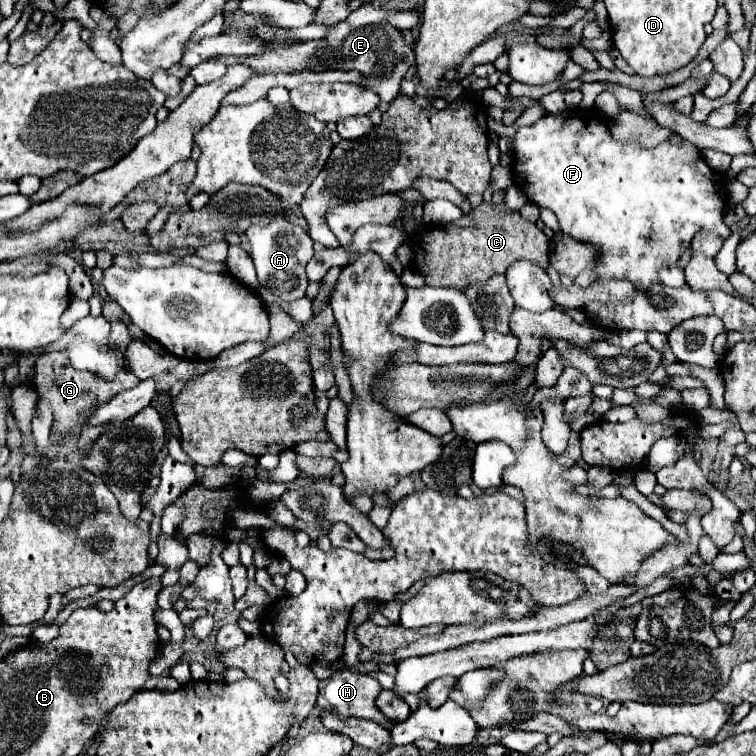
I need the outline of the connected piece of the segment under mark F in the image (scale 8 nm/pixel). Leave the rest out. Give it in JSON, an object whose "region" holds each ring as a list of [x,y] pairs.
{"region":[[[548,114],[548,116],[540,118],[540,120],[536,120],[534,124],[522,126],[518,130],[516,140],[514,140],[514,168],[512,168],[512,176],[514,176],[514,186],[520,188],[528,196],[530,202],[534,202],[534,204],[538,204],[542,208],[550,208],[556,214],[562,234],[566,234],[566,236],[570,236],[570,238],[574,238],[578,242],[586,242],[594,250],[598,250],[600,260],[598,260],[598,266],[594,268],[596,282],[608,282],[612,278],[620,278],[620,280],[632,282],[636,290],[646,290],[648,286],[658,284],[658,270],[660,270],[660,266],[674,264],[680,258],[680,254],[690,246],[690,240],[692,240],[692,236],[696,232],[708,230],[708,232],[718,234],[724,240],[730,236],[730,228],[724,226],[724,222],[722,222],[724,204],[726,204],[724,176],[714,172],[704,162],[700,150],[694,144],[686,142],[686,140],[682,144],[664,142],[664,144],[660,144],[656,148],[642,148],[642,146],[636,146],[636,144],[630,144],[630,142],[616,142],[610,136],[608,124],[604,120],[600,120],[600,118],[580,118],[580,116],[572,116],[572,114]]]}

